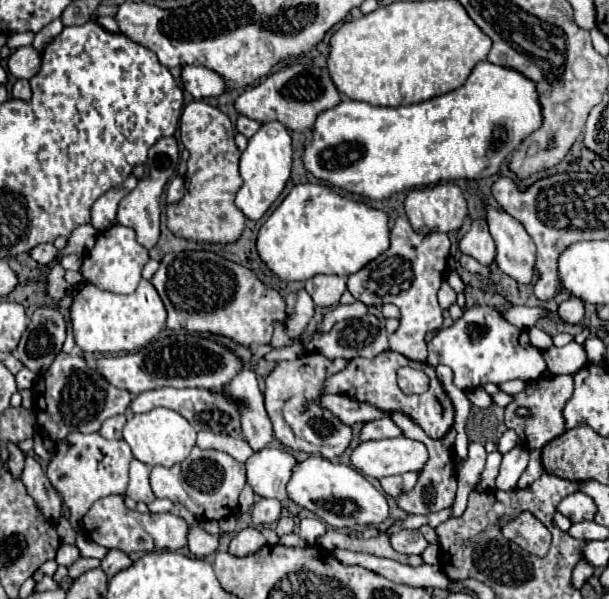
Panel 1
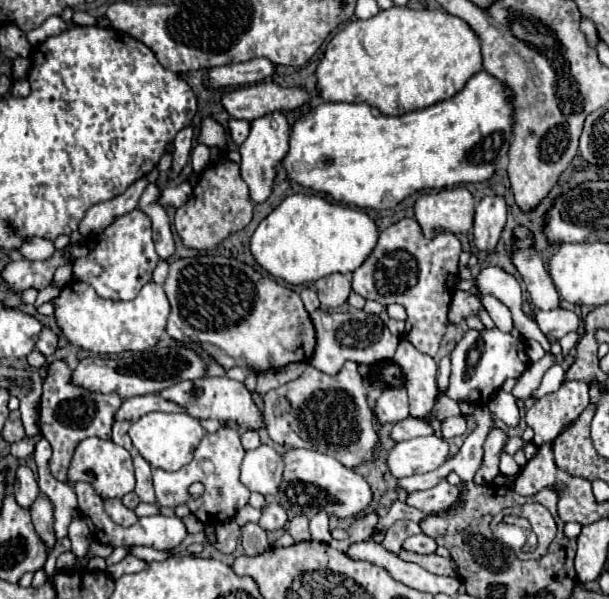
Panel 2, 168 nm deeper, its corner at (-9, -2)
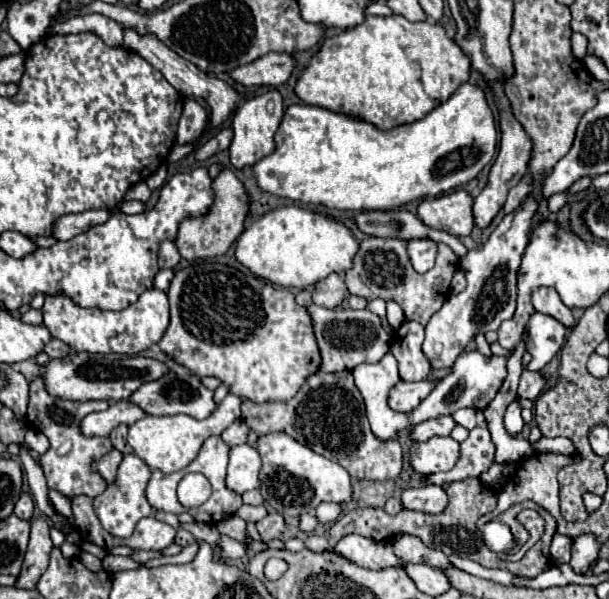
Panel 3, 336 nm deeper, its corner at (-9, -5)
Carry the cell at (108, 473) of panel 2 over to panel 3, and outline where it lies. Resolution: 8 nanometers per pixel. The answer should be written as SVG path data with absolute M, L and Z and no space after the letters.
M111 450L107 456L103 456L97 464L95 464L95 470L111 484L115 480L115 472L117 472L117 466L119 466L119 460L123 458L121 452L117 450Z

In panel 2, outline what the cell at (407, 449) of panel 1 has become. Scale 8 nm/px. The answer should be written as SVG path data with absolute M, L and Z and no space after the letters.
M435 435L415 437L395 443L387 455L387 467L393 477L407 477L415 473L435 471L447 461L449 445Z

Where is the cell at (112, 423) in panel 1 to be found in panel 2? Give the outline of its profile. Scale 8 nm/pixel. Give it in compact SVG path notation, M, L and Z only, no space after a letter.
M115 421L113 423L113 441L117 443L117 445L121 445L121 447L125 447L125 449L129 449L131 451L131 439L129 439L129 435L127 435L127 431L129 431L129 427L131 427L131 423L129 421Z

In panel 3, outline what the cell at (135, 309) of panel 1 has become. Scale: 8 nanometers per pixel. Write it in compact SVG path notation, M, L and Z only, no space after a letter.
M149 288L139 296L135 304L121 312L107 312L99 308L79 308L71 304L67 296L47 296L41 308L43 324L51 336L69 344L75 352L99 352L99 354L139 354L151 344L157 344L169 324L169 300L165 292Z

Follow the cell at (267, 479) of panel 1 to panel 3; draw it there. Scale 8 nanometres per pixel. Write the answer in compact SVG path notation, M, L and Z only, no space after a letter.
M249 444L231 446L227 476L225 476L227 488L237 494L259 488L257 476L259 476L259 454L255 452L255 448Z

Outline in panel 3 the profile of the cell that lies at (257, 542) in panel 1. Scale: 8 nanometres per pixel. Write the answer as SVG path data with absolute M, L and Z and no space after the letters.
M229 516L229 518L221 520L221 522L217 522L215 528L217 528L221 534L225 534L225 536L229 536L229 538L235 538L235 540L239 540L239 542L245 542L245 540L247 540L245 520L241 520L239 516Z

